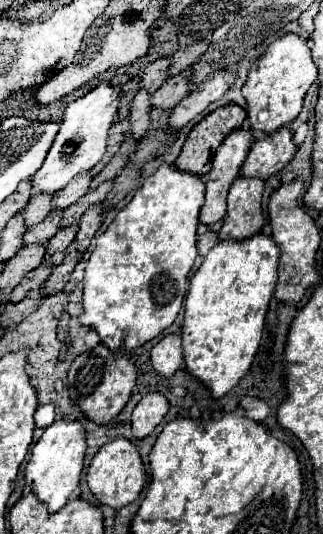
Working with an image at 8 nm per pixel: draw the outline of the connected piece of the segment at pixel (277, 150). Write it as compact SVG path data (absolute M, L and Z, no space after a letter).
M284 126L252 144L240 174L266 180L268 176L280 172L296 156L296 152L298 148L294 144L294 136L290 128Z

